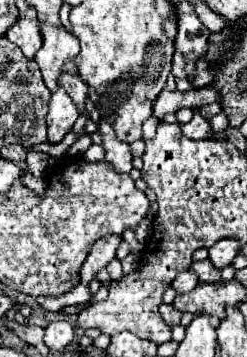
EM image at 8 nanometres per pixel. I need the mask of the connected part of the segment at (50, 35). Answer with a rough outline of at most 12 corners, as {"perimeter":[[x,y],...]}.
{"perimeter":[[40,24],[44,44],[34,62],[46,86],[78,74],[80,42],[62,24]]}

